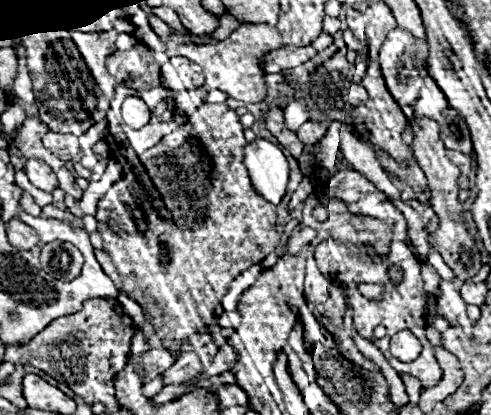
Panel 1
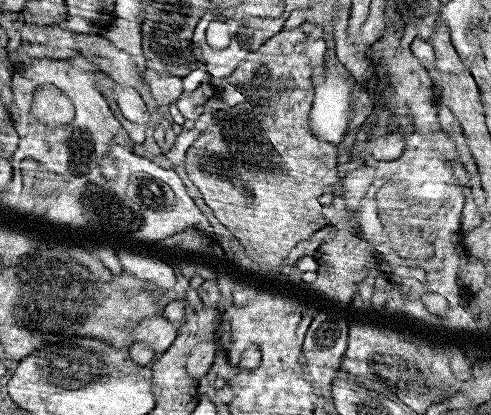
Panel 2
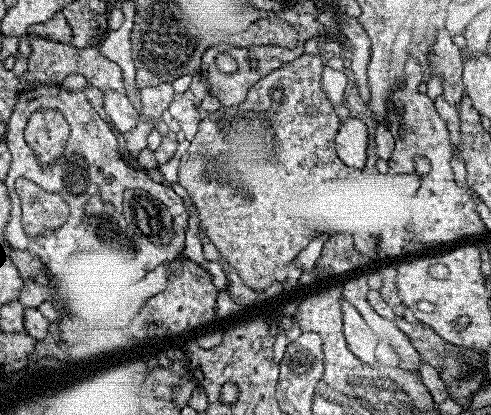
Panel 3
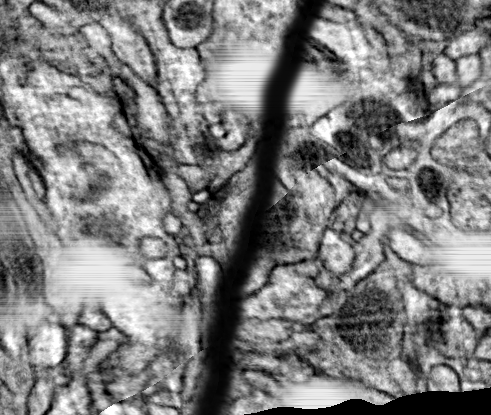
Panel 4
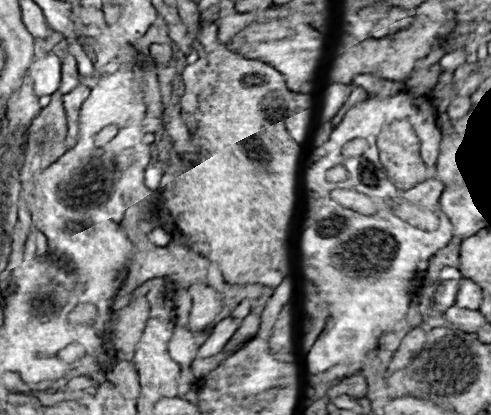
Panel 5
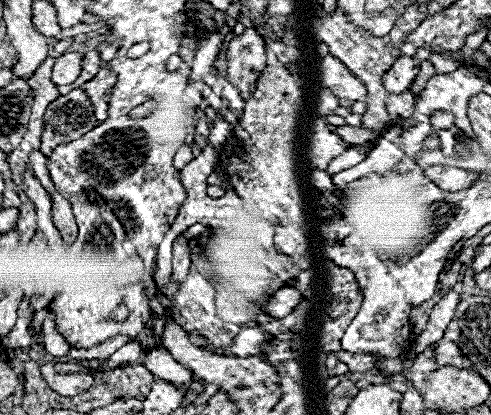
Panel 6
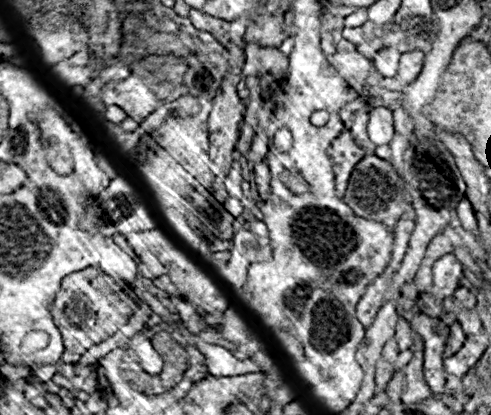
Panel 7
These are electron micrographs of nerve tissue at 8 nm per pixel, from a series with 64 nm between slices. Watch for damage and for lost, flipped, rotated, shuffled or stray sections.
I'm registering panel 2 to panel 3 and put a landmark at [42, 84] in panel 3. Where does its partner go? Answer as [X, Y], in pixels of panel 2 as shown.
[37, 64]

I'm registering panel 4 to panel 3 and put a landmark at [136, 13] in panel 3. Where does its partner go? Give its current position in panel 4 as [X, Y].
[400, 344]

